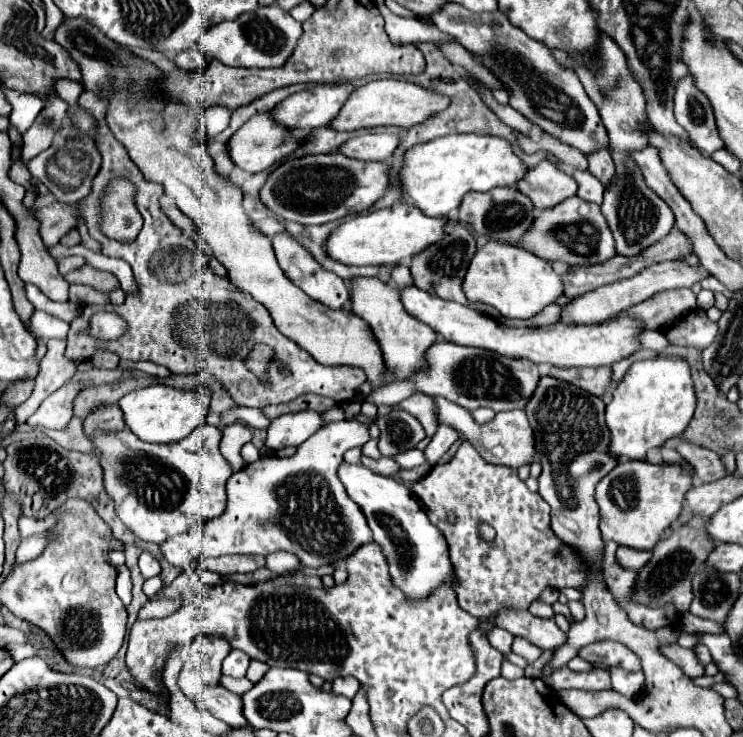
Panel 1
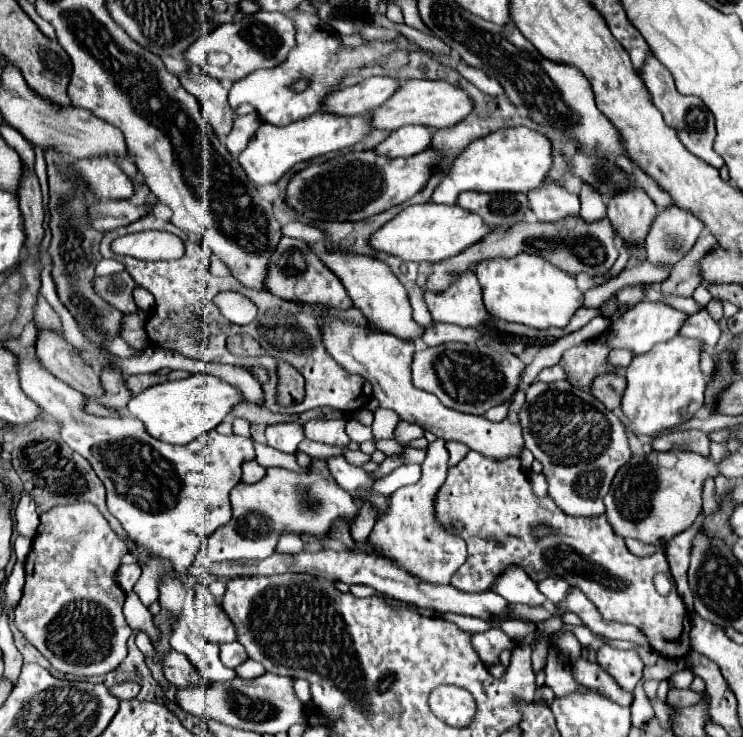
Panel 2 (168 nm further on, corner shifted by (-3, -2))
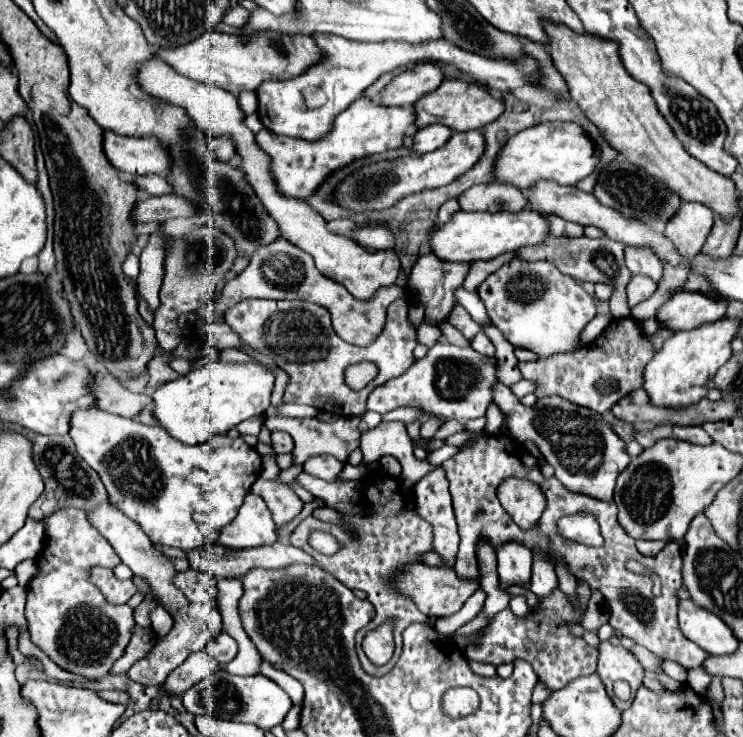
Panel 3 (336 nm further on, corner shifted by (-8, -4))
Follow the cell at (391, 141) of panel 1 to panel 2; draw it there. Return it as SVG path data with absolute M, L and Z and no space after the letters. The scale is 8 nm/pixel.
M403 126L389 134L385 142L381 142L375 152L381 156L413 156L423 152L431 144L431 128L427 126Z

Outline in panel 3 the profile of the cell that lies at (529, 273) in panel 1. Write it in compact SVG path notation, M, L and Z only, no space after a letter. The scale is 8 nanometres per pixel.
M510 260L492 272L478 288L492 324L518 348L528 348L538 356L572 352L578 348L580 330L596 316L596 302L582 284L562 274L552 262Z

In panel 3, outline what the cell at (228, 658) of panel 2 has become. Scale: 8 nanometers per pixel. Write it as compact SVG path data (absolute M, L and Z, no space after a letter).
M220 632L216 638L212 638L206 648L210 650L210 654L212 654L222 666L226 666L226 664L228 664L232 658L236 658L236 654L238 654L238 644L236 644L236 640L234 640L230 634L226 634L226 632Z

